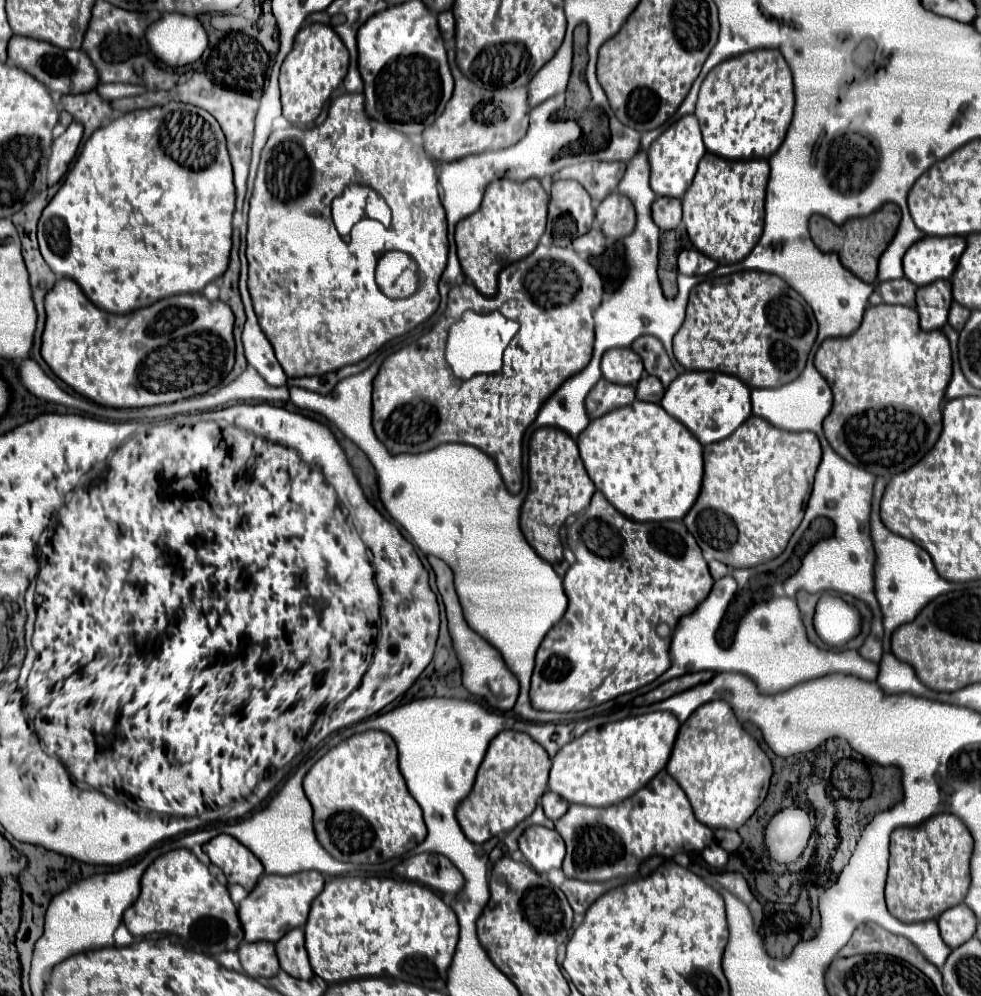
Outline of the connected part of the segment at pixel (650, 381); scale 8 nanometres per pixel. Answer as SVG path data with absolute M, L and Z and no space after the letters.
M642 377L636 385L636 399L648 401L648 403L660 403L664 397L664 387L658 381L658 377Z

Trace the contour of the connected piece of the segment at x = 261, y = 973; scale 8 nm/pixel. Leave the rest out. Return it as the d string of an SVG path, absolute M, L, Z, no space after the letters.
M242 941L240 947L238 947L238 955L240 955L242 969L254 979L274 977L280 969L278 957L276 957L276 951L274 951L274 943Z

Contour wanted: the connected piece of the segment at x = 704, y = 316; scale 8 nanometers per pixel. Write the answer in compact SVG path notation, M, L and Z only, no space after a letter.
M740 271L726 277L706 279L700 287L692 289L686 321L674 335L674 357L678 363L692 371L720 371L742 379L750 389L754 387L780 387L794 381L808 359L816 341L818 325L810 305L778 275L762 271Z

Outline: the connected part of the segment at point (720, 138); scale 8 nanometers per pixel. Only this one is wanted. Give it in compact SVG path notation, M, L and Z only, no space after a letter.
M758 49L726 59L706 75L700 87L694 115L700 121L704 145L710 153L724 159L768 159L778 151L778 147L786 137L788 125L792 121L792 109L794 109L794 91L788 63L776 49Z

